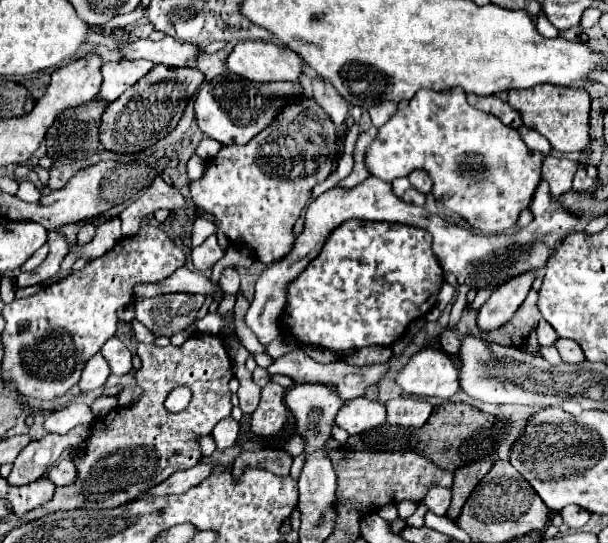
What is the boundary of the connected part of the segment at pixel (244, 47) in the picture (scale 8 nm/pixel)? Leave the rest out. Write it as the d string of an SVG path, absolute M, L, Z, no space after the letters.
M244 40L226 58L226 68L252 82L294 82L300 76L300 56L280 44Z

